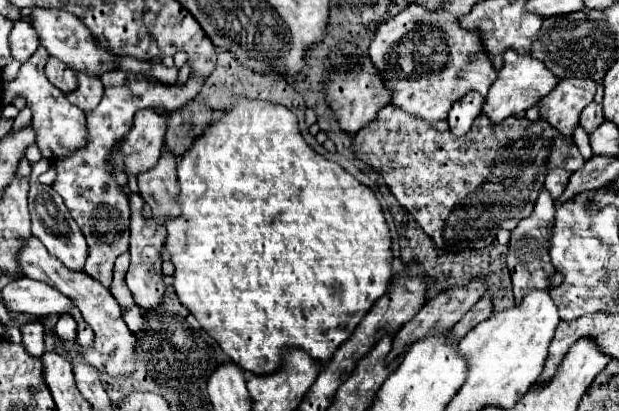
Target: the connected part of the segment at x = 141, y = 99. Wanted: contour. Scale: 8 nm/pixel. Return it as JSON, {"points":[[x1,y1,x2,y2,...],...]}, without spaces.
{"points":[[114,70,110,74,110,88,106,88,102,102,96,106,94,112,86,114,88,118,88,136,90,142,80,152,72,154,70,158,56,160,54,168,58,172,56,182,52,188,64,198,66,208,70,210,72,218,80,226,80,230,86,236,88,242,88,260,84,266,84,272,92,276,94,280,100,280,106,288,112,284,112,270,114,260,128,250,128,222,130,222,130,188,128,178,124,172,110,174,106,172,108,154,116,146,116,142,132,128,132,118,142,108,154,108,164,106,168,112,184,106,186,102,194,100,202,86,206,76,200,76,198,72,192,72,186,84,182,86,164,86,158,82,148,80,146,76,134,74,134,72,122,72]]}

